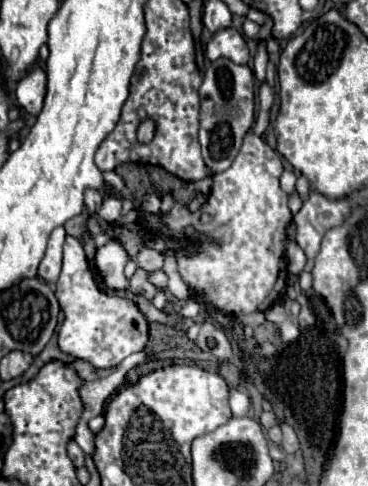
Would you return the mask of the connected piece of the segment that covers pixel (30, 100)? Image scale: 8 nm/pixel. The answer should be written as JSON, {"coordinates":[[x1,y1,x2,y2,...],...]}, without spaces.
{"coordinates":[[31,68,25,78,19,80,17,86,17,102,27,114,39,114,43,108,43,98,45,98,45,86,47,78,43,68]]}

